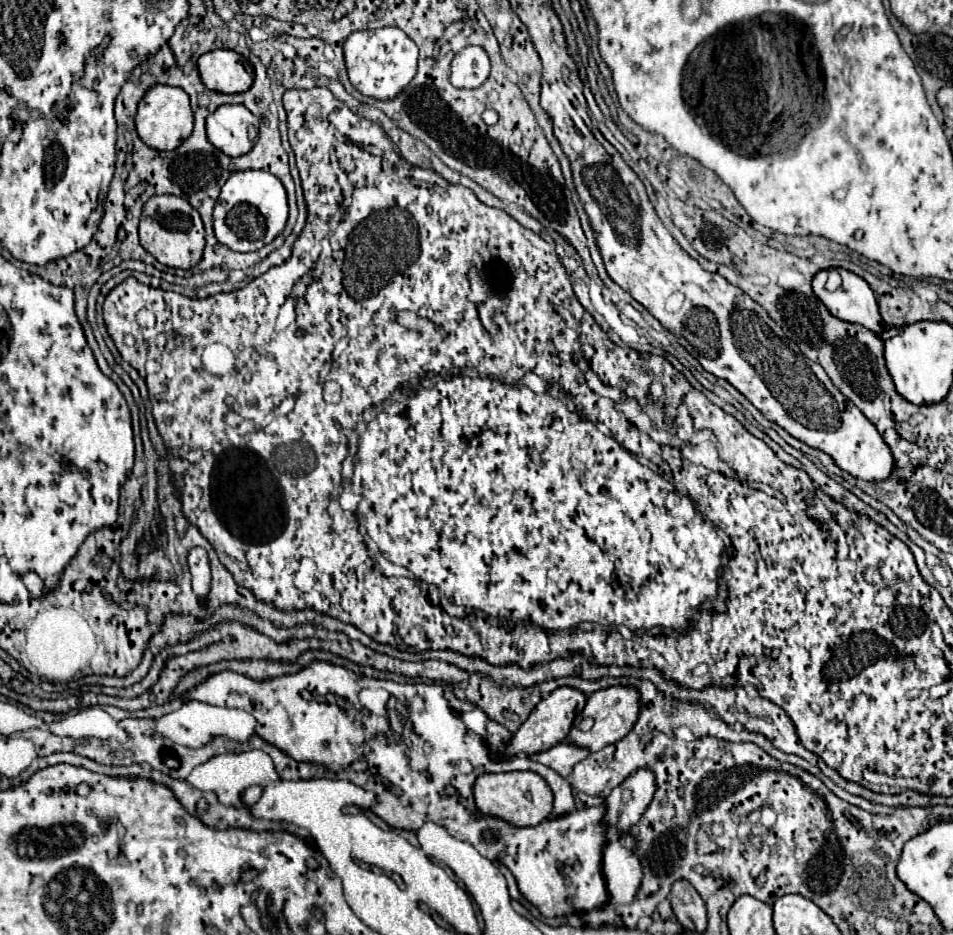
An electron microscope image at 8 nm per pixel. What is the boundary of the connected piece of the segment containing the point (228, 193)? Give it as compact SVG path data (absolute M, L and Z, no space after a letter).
M239 170L227 178L213 208L215 238L235 252L255 252L283 232L287 214L285 188L271 172Z

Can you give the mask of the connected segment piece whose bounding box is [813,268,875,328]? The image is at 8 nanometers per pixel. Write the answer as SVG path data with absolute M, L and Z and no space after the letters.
M839 268L839 274L843 278L841 286L833 292L825 290L825 270L819 272L813 278L813 292L815 296L825 304L825 308L839 320L851 322L851 324L861 324L865 328L873 328L873 312L869 314L869 310L875 308L873 304L873 292L869 288L869 284L849 272Z

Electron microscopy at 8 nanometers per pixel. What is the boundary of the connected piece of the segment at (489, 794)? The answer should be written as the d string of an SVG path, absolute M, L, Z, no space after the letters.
M503 772L503 774L481 774L475 780L473 796L479 812L507 820L515 826L535 826L549 818L553 810L553 792L547 782L535 772Z

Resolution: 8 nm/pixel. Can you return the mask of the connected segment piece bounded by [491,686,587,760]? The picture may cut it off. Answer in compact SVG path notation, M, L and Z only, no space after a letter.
M557 688L555 692L551 692L549 696L545 696L537 708L531 712L531 716L519 726L519 730L511 736L511 740L507 742L507 746L499 752L493 752L493 760L509 760L513 756L517 756L519 752L531 756L531 754L537 754L537 752L545 752L553 746L557 746L559 742L563 742L563 738L569 734L571 730L571 724L575 720L575 716L583 710L583 704L585 704L587 696L575 688Z

